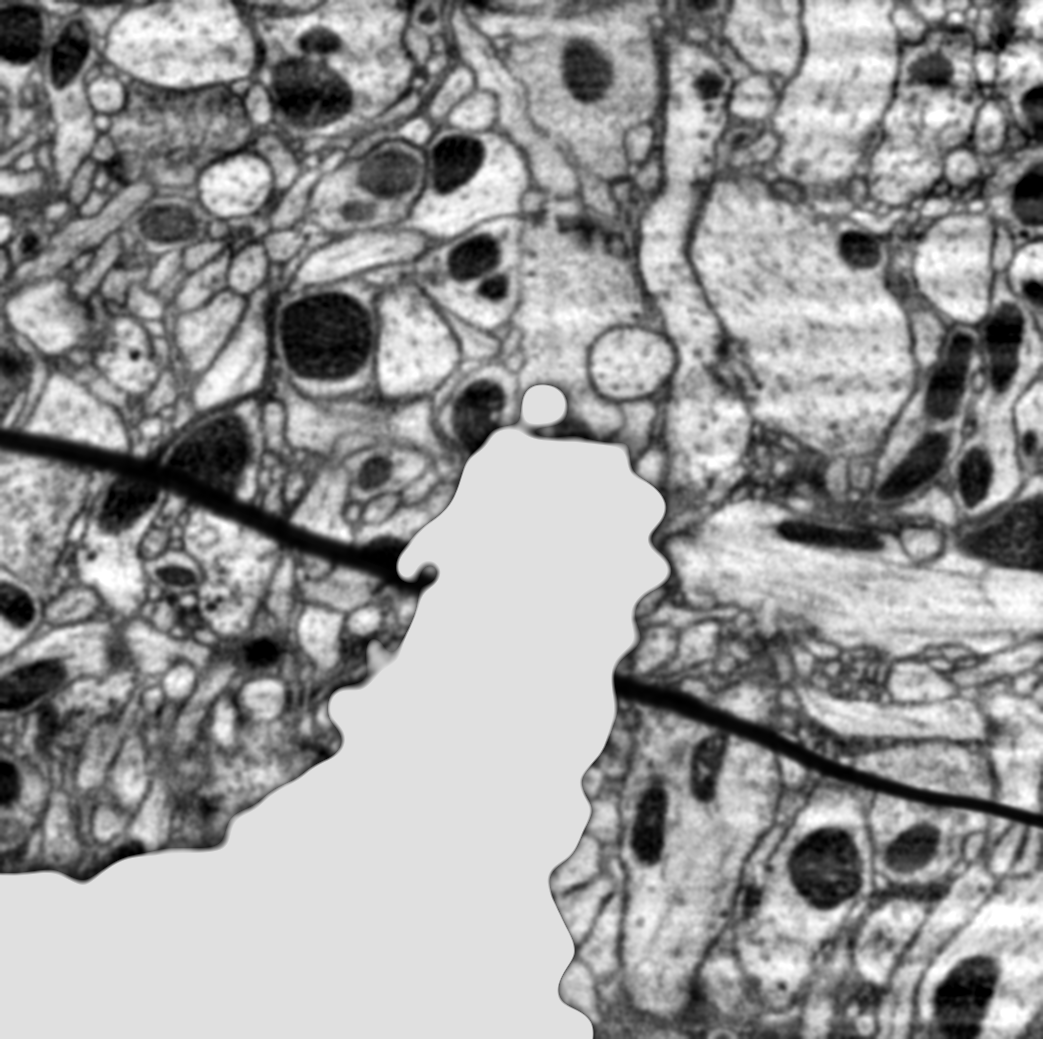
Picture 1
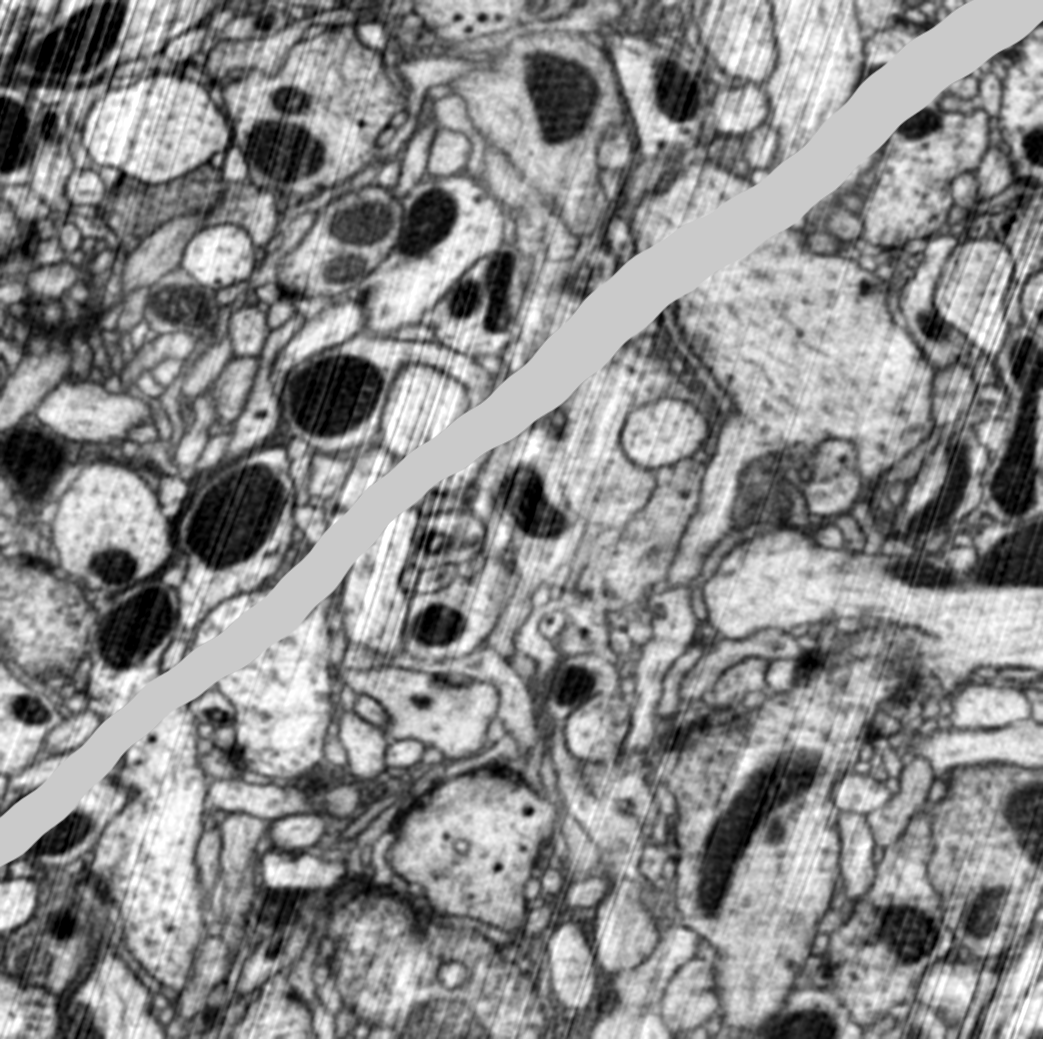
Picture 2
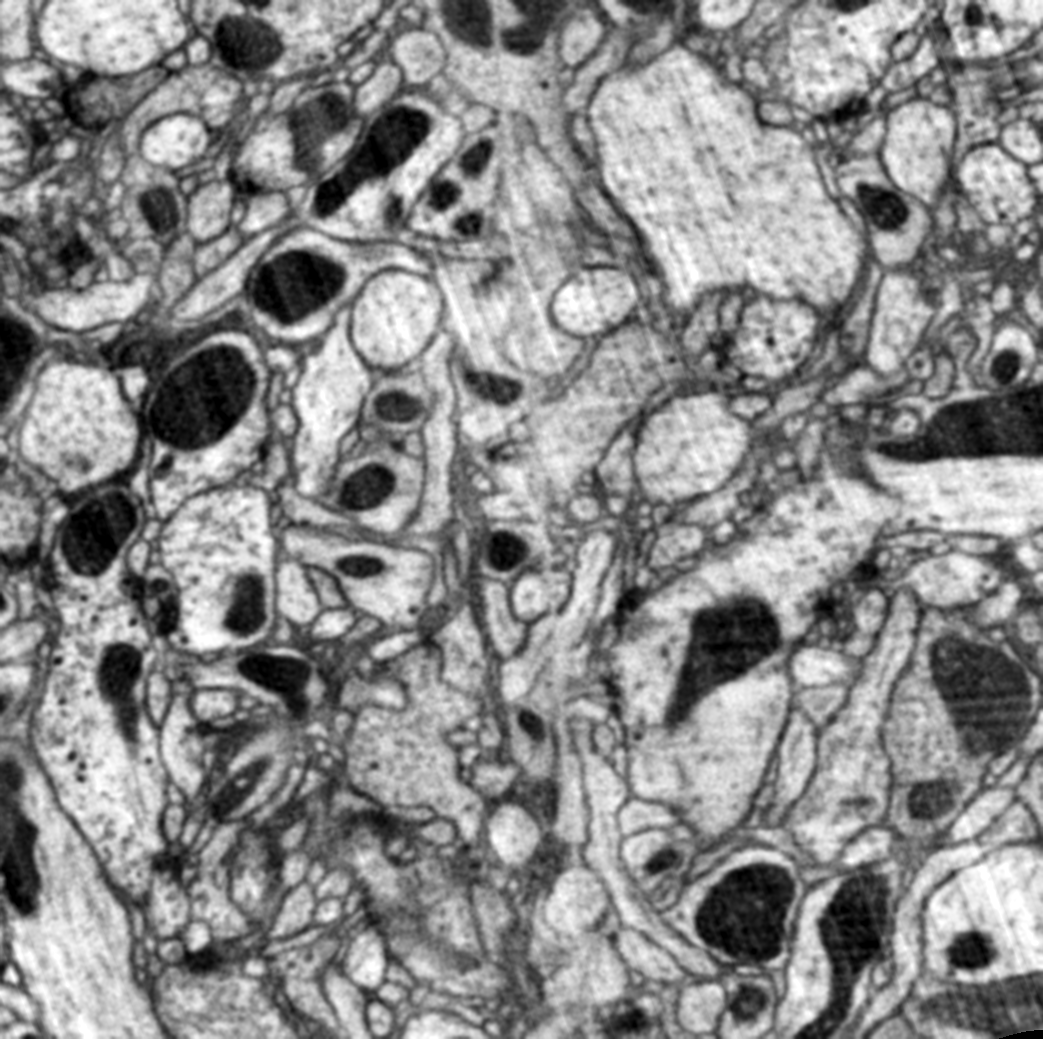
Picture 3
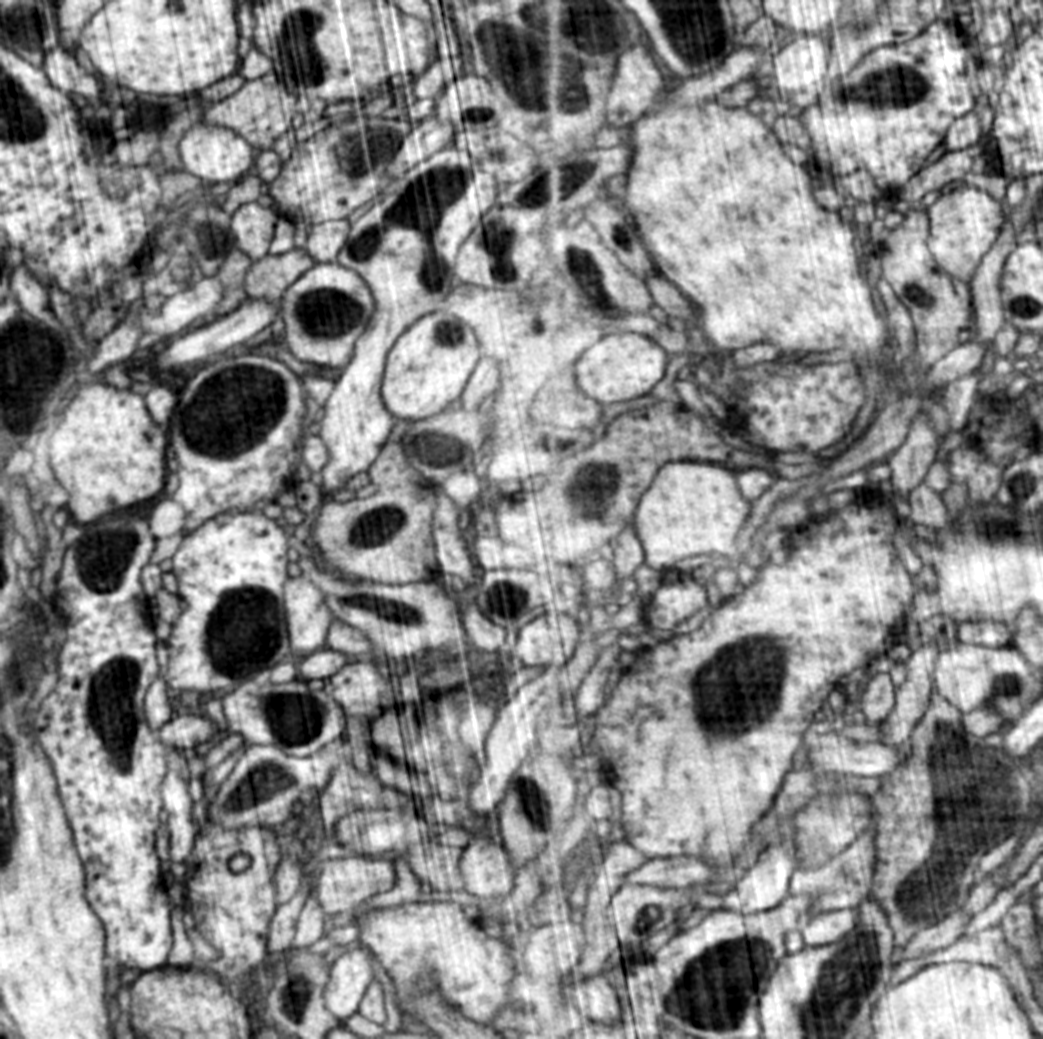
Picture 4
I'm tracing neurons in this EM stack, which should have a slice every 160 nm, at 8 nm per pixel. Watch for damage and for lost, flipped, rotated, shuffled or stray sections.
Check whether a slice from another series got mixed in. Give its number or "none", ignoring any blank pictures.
none

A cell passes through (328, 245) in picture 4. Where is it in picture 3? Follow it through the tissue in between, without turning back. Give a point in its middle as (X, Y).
(264, 210)

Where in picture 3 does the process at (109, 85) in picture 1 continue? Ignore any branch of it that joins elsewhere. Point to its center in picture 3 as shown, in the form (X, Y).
(34, 78)

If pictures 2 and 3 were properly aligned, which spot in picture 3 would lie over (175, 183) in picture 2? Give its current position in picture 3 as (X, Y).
(139, 76)

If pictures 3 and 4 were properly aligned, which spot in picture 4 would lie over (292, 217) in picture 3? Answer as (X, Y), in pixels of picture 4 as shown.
(333, 251)

